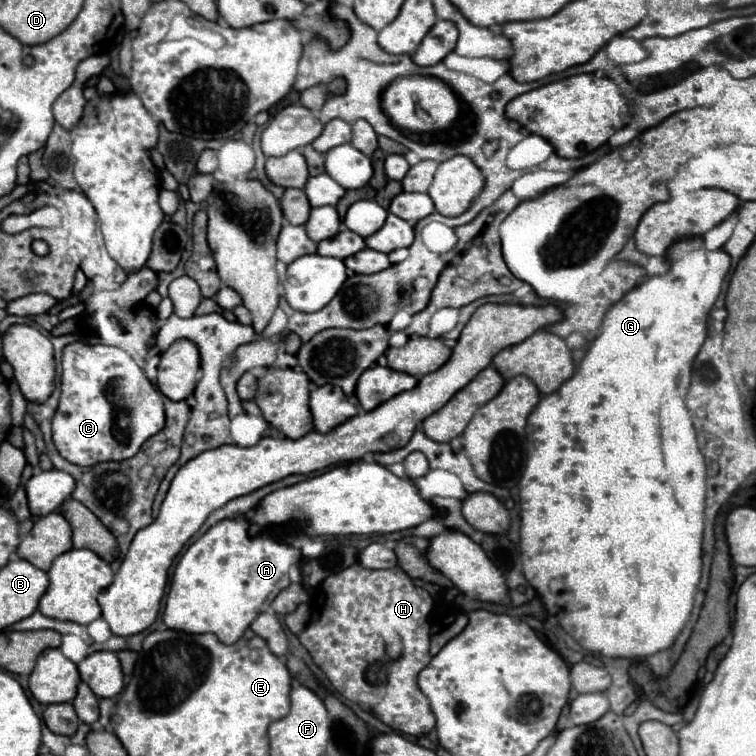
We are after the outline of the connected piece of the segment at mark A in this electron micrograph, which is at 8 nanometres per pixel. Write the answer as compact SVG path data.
M241 516L239 520L223 520L215 524L207 534L203 534L197 542L193 542L184 551L179 564L175 566L171 588L165 602L163 622L171 630L187 632L187 634L215 634L223 644L235 644L249 624L259 616L263 610L269 610L273 598L287 588L289 582L289 568L299 564L301 552L285 542L281 542L281 530L269 530L255 538L247 536L247 518Z

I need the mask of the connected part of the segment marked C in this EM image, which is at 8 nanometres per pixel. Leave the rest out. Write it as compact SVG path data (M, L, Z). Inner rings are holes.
M71 342L63 348L61 368L61 396L57 412L53 416L53 444L67 462L77 466L95 466L99 462L129 460L139 452L147 438L163 430L165 412L161 392L155 390L135 360L121 348Z

